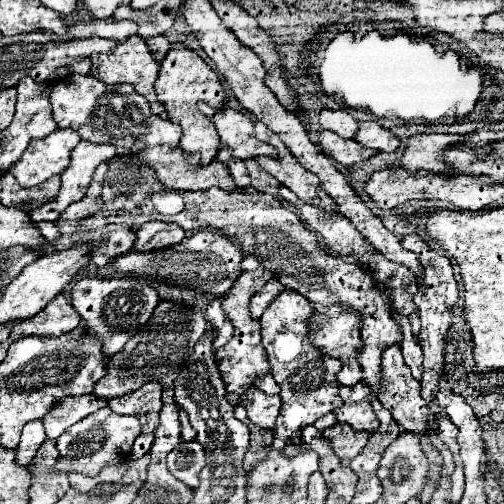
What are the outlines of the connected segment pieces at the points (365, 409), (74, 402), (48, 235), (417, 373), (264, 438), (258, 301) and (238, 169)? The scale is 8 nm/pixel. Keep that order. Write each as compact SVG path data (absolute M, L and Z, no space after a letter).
M360 382L354 386L340 386L342 406L334 410L338 422L346 422L356 430L374 432L378 428L378 418L370 406L370 388Z
M94 394L88 396L68 396L66 400L58 402L44 418L44 428L46 428L46 436L56 440L68 426L76 424L78 420L82 420L84 416L96 412L98 408L106 406L106 400L96 398Z
M40 222L38 228L40 228L42 236L44 236L48 242L54 242L54 240L60 238L60 230L58 230L58 226L56 226L54 222Z
M396 316L396 322L402 326L402 332L404 332L404 338L402 338L402 344L400 344L404 362L410 366L412 376L420 382L422 380L422 348L416 344L416 338L412 336L410 322L404 316Z
M236 406L236 416L238 416L242 422L246 422L246 424L248 424L248 430L250 430L250 446L248 446L246 456L244 456L244 468L248 470L248 468L254 466L258 460L262 460L262 458L266 456L268 448L272 446L272 444L270 444L270 442L272 442L272 430L258 428L256 424L252 424L252 422L246 418L242 406Z
M270 280L260 292L256 292L254 296L252 296L252 300L250 300L250 314L252 314L252 318L256 318L256 320L260 320L260 316L264 314L264 310L266 310L266 306L280 294L284 290L284 286L278 282L278 280Z
M222 146L222 150L218 152L216 158L222 160L222 164L230 170L230 176L236 180L236 186L238 186L238 188L242 188L244 192L252 192L250 178L248 178L248 172L246 172L246 166L244 166L242 160L236 160L226 146Z

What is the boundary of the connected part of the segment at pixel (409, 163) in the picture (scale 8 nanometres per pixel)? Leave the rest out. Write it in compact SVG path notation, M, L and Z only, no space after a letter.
M414 134L406 138L406 150L402 158L398 160L398 166L406 172L416 170L430 170L440 172L442 166L442 154L450 144L456 144L460 140L458 134Z

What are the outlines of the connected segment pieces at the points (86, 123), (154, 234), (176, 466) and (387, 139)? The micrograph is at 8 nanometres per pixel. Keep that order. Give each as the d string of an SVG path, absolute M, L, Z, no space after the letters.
M70 74L52 86L52 114L58 128L72 128L86 142L112 144L118 150L144 150L158 144L176 148L182 136L178 124L150 112L148 102L130 84L108 86L92 76Z
M156 220L140 226L136 234L138 234L138 238L136 238L136 244L132 246L132 250L142 250L142 252L180 244L186 236L184 228L180 228L178 224L166 224L166 222L156 222Z
M180 442L168 454L168 470L174 478L188 484L190 488L198 486L198 474L204 466L204 450L198 442Z
M360 122L354 140L378 152L394 152L400 146L400 140L390 130L382 128L376 122Z

